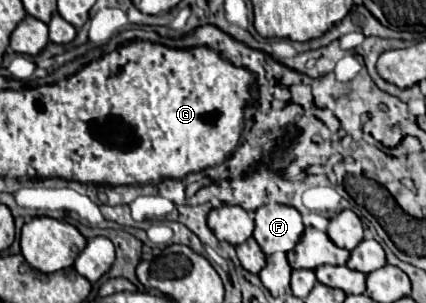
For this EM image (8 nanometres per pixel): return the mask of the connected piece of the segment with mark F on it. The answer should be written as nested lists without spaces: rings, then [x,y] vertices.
[[[265,204],[255,210],[253,238],[265,254],[289,252],[303,234],[303,222],[297,208],[287,204]]]

